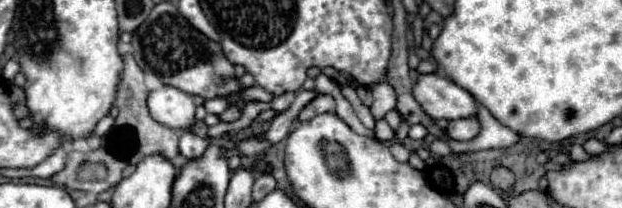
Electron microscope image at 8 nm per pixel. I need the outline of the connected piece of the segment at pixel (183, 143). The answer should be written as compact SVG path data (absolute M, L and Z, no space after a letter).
M183 133L179 139L179 153L187 159L195 159L199 155L203 155L203 151L207 149L209 141L203 137L197 137L193 133Z

